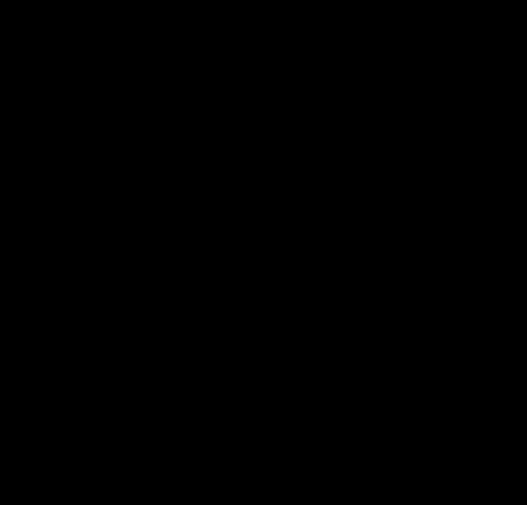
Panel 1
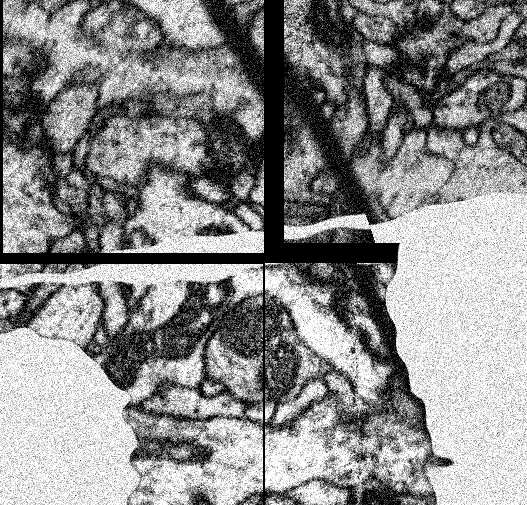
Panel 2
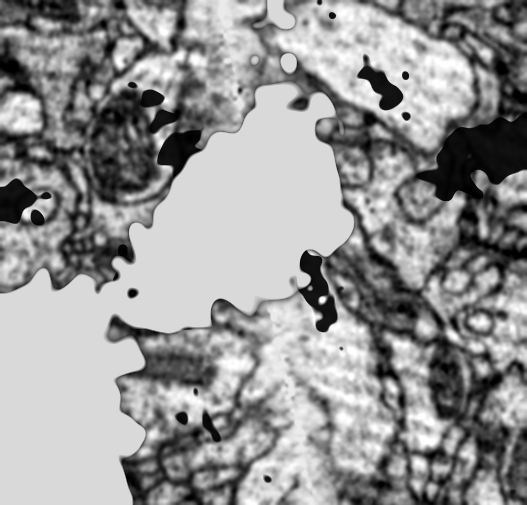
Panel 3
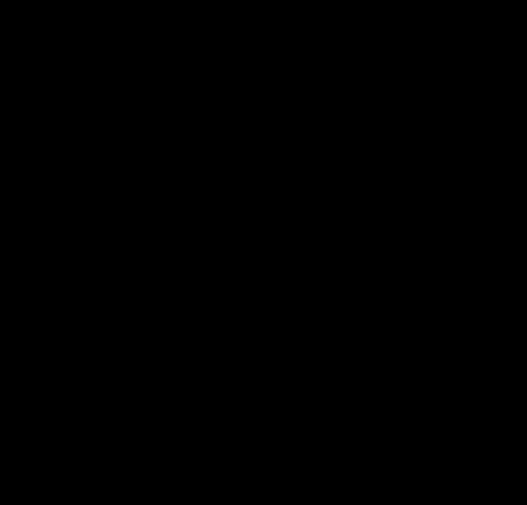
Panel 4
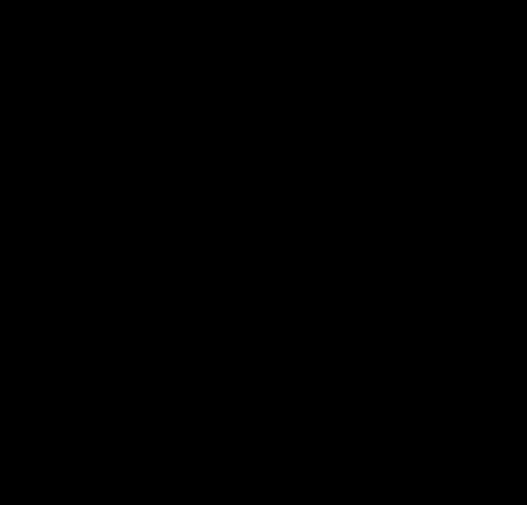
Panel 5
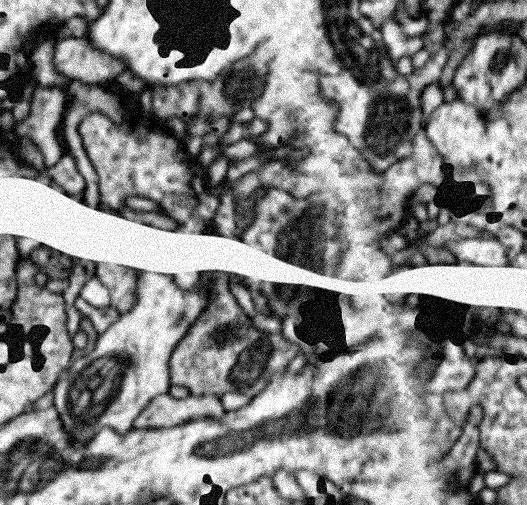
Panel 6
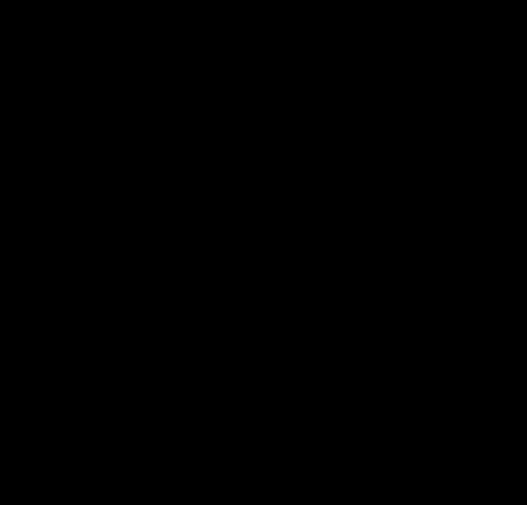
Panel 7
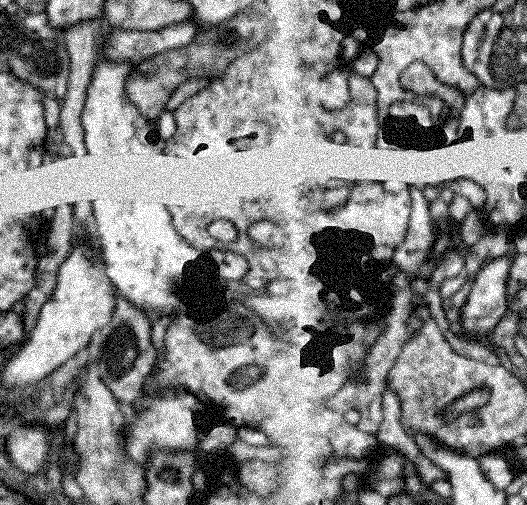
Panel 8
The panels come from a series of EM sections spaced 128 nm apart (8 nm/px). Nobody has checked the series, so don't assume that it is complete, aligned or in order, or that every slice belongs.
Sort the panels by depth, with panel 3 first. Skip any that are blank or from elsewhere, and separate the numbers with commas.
3, 6, 2, 8

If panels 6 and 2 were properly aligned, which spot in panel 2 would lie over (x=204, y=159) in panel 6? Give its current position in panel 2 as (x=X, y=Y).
(x=242, y=131)

